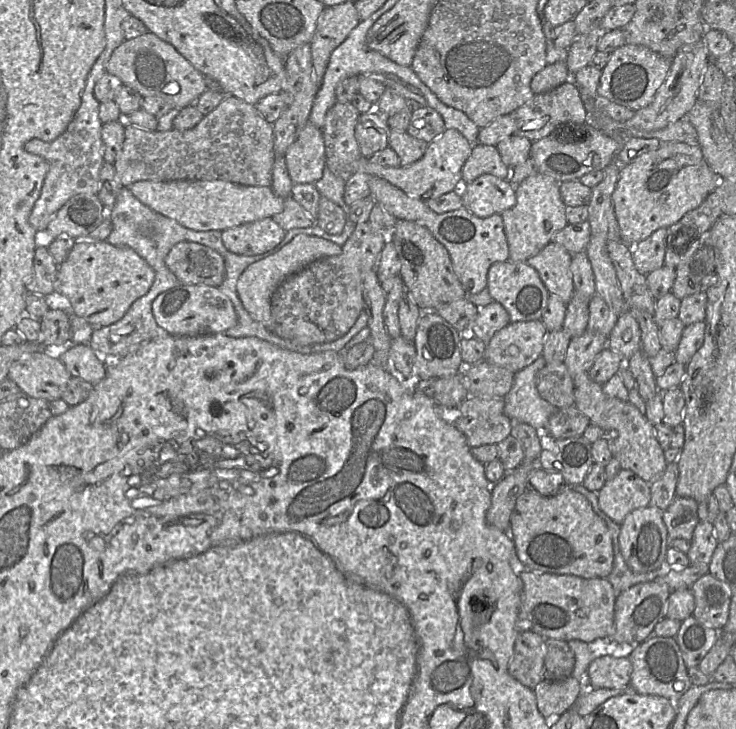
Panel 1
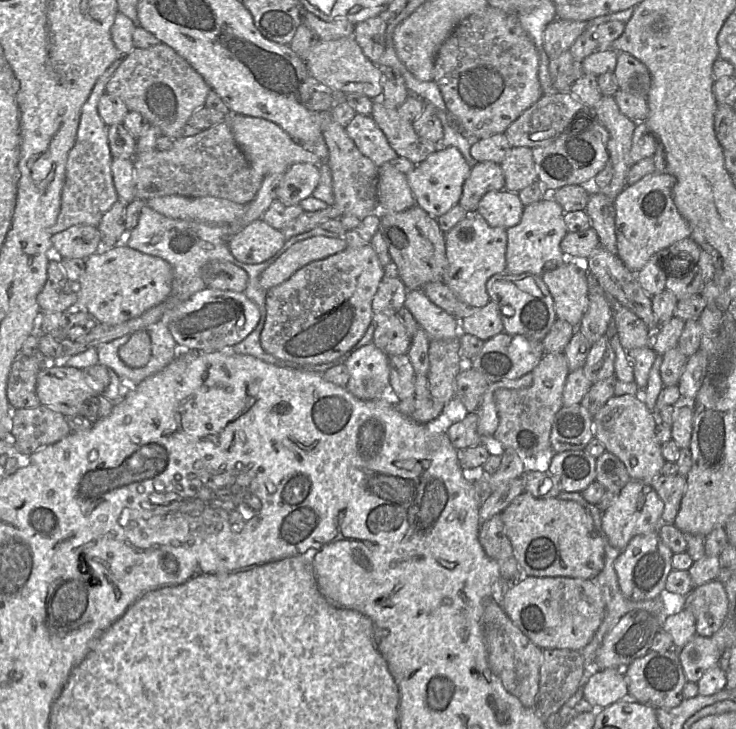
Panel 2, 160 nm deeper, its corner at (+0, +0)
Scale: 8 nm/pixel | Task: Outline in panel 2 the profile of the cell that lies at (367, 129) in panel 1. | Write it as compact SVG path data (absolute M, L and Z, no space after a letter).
M356 114L345 127L345 132L359 151L377 167L398 157L372 116Z

